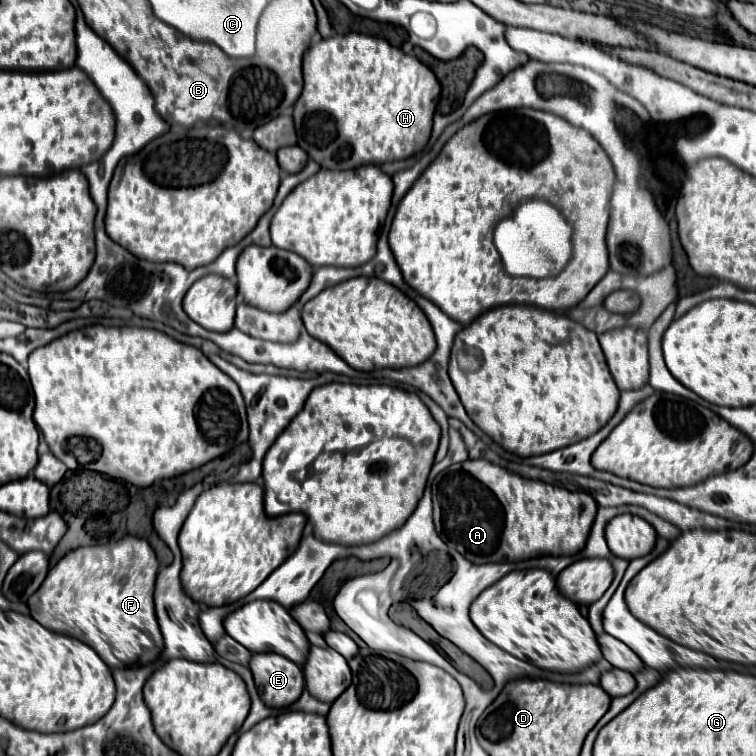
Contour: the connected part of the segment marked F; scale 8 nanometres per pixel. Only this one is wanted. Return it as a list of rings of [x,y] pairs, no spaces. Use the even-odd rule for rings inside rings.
[[[134,536],[112,544],[76,548],[48,572],[46,582],[32,594],[28,600],[30,616],[50,632],[88,644],[110,668],[150,664],[164,648],[152,598],[156,574],[156,554],[152,558],[148,542]]]

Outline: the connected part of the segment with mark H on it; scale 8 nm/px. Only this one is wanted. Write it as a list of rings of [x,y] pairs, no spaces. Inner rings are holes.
[[[362,34],[324,38],[304,54],[304,90],[294,106],[298,146],[328,170],[350,170],[364,164],[404,160],[426,146],[438,96],[440,84],[434,72],[386,40]]]

